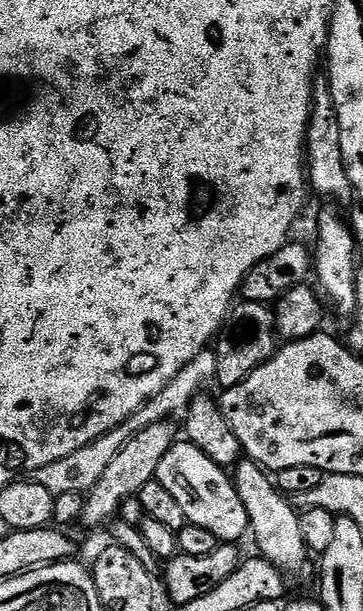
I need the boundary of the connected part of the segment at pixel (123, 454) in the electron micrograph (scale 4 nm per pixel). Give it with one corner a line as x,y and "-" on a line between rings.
170,420
153,423
151,427
145,427
145,431
133,435
133,439
129,439
129,443
121,447
121,452
109,462
109,467
105,467
101,479
97,479
91,492
86,494
81,525
87,529
95,529
108,520
107,525
126,501
138,498
141,487
145,487
145,483
158,478
161,459
165,459
165,455
177,441
175,429
171,424

